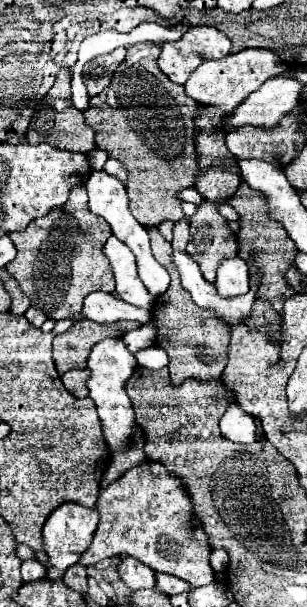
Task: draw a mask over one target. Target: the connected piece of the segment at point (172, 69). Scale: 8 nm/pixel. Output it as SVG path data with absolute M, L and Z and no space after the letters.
M189 28L181 40L161 46L159 68L175 84L185 84L189 74L207 60L221 60L231 52L231 40L217 28Z

